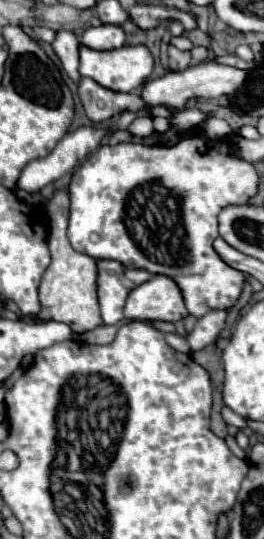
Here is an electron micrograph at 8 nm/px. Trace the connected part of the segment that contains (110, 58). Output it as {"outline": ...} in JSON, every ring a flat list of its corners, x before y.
{"outline":[[123,45,119,49,111,51,93,51,87,47,81,47,81,65,79,73,81,77,91,77,99,85,113,89,113,91,133,91,139,85,147,83,153,71,153,55,145,45]]}

